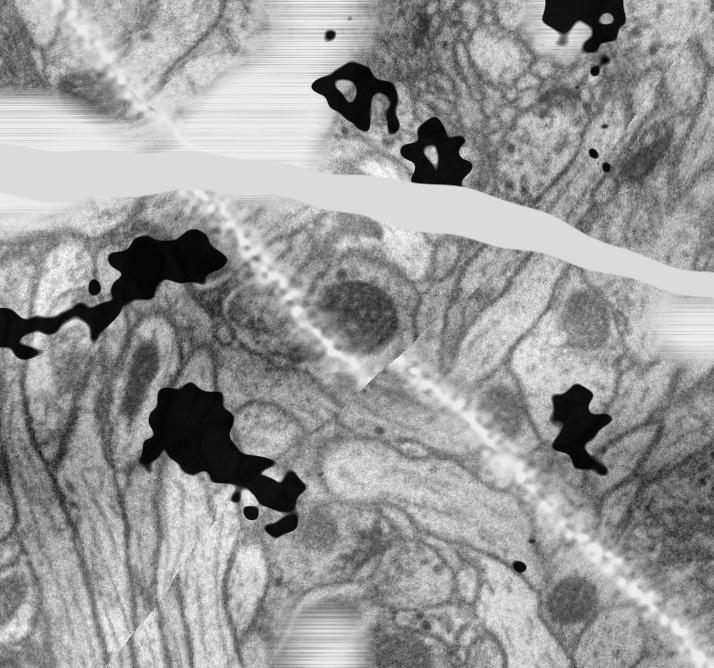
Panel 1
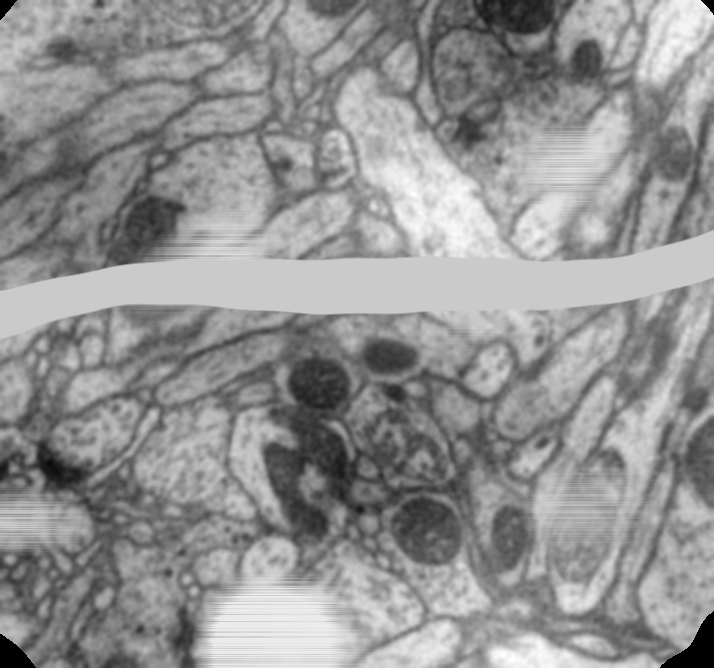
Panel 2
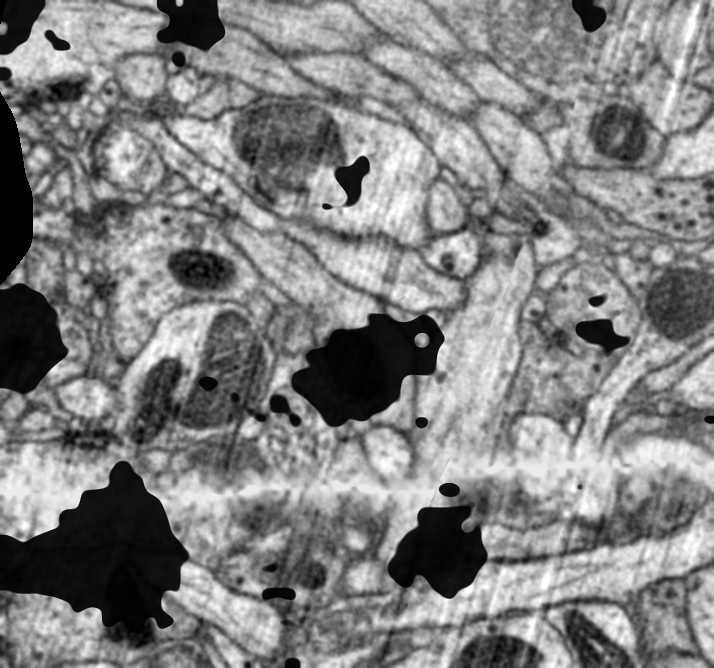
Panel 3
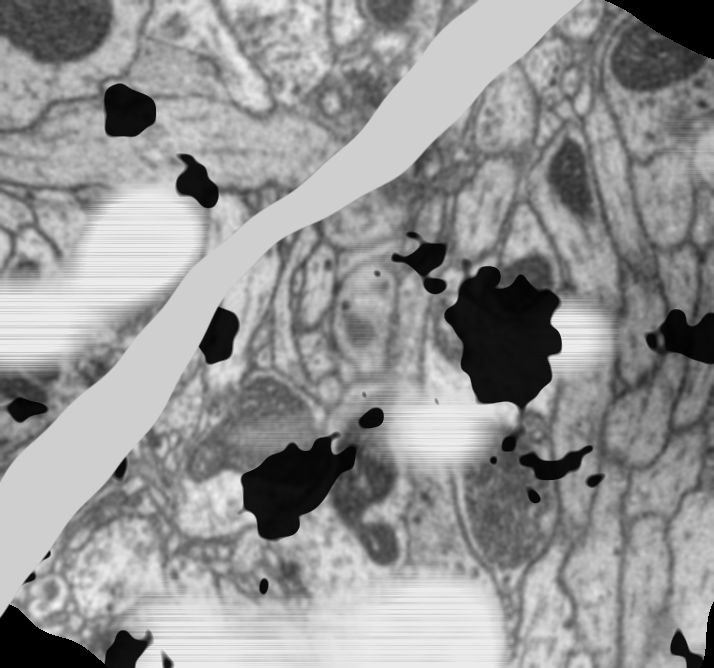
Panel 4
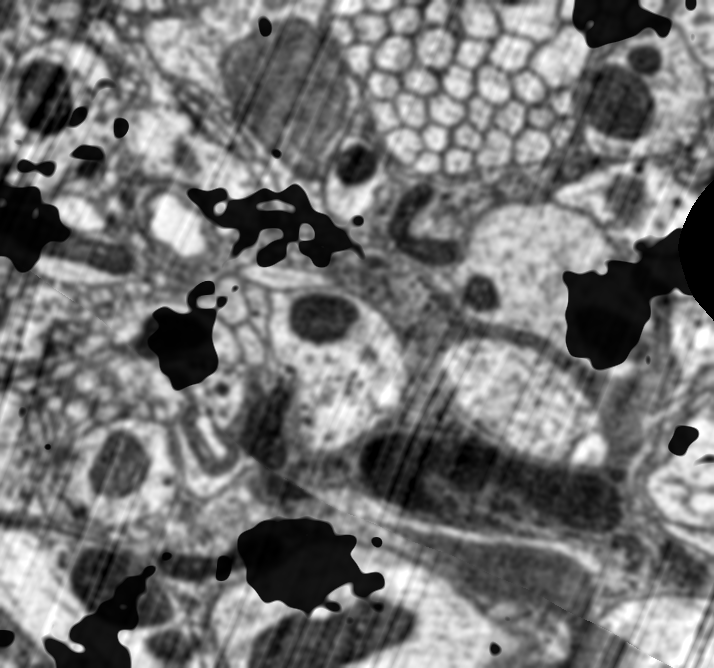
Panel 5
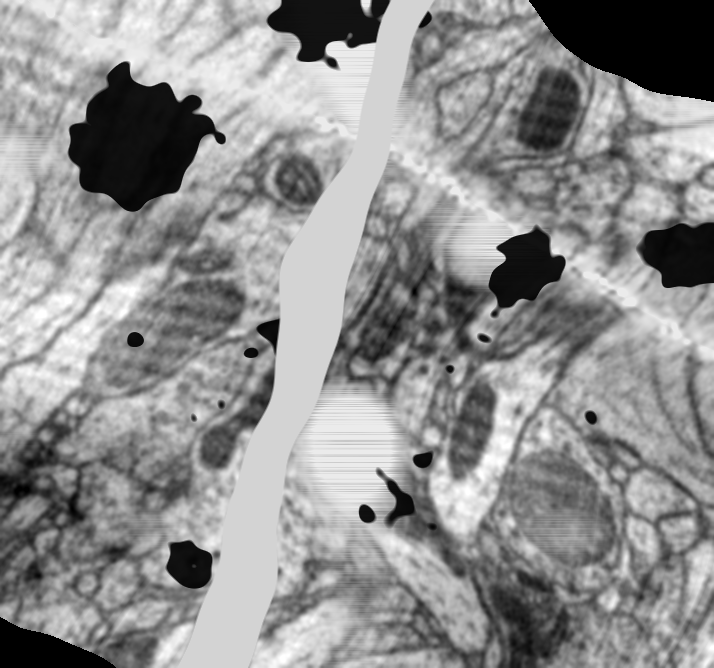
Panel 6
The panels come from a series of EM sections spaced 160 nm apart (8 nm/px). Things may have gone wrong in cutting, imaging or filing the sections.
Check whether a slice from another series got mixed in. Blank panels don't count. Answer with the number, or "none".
5

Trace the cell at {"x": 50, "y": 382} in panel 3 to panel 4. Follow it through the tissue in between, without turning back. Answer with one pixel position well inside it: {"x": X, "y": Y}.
{"x": 243, "y": 556}

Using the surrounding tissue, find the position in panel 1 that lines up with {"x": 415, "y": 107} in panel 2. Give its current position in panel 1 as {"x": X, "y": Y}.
{"x": 429, "y": 529}

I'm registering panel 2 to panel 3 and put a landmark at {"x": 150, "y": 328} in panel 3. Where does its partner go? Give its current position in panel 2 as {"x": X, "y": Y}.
{"x": 236, "y": 487}

